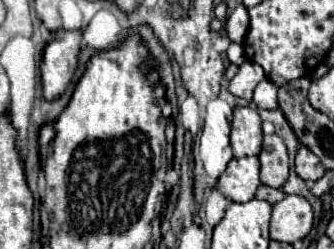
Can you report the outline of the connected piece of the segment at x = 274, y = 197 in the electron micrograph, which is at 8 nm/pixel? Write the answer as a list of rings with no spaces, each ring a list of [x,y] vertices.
[[[261,185],[261,187],[257,189],[255,197],[257,197],[257,199],[265,199],[265,201],[269,201],[271,205],[275,205],[275,203],[279,203],[279,201],[285,197],[285,193],[283,193],[281,189],[273,189],[273,187]]]

